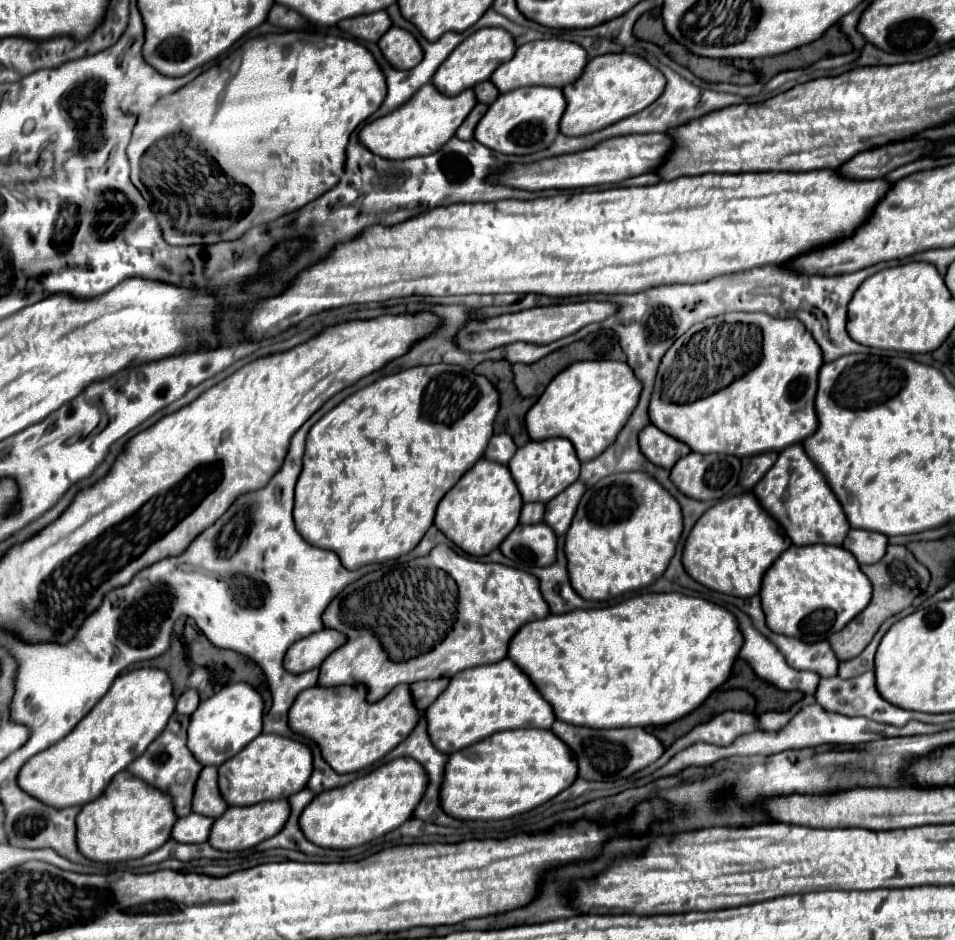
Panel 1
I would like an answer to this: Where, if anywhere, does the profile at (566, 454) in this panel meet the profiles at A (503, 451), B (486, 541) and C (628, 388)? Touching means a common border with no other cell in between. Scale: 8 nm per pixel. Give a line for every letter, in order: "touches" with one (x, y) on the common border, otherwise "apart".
A: touches (512, 456)
B: touches (516, 484)
C: touches (560, 437)

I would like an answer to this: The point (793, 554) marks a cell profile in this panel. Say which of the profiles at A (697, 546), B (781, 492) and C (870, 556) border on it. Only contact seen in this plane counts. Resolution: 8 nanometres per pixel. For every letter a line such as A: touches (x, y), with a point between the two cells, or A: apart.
A: touches (768, 569)
B: touches (816, 543)
C: touches (851, 553)

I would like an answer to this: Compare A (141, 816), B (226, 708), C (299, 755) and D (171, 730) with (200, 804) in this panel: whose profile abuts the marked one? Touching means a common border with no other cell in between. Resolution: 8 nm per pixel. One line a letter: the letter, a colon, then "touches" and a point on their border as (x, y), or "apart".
A: apart
B: touches (211, 765)
C: touches (219, 790)
D: touches (193, 789)

